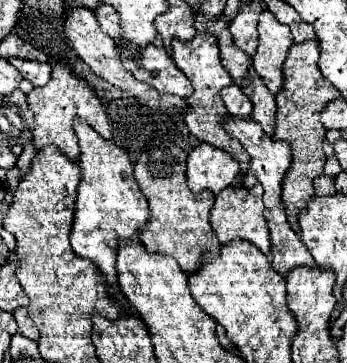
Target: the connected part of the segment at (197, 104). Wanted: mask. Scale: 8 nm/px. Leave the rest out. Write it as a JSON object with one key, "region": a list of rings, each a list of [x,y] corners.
{"region":[[[198,31],[196,37],[192,41],[172,41],[172,59],[174,63],[184,71],[184,75],[190,79],[192,87],[194,87],[194,93],[186,99],[188,103],[188,111],[184,113],[184,121],[190,129],[190,133],[194,137],[198,137],[200,141],[206,141],[210,143],[212,147],[220,147],[222,151],[230,153],[238,165],[240,165],[240,175],[238,175],[238,183],[234,183],[236,189],[242,187],[242,179],[244,179],[244,173],[246,169],[250,167],[250,157],[248,153],[244,151],[244,147],[240,145],[240,141],[236,141],[234,137],[228,135],[226,131],[226,121],[230,119],[222,99],[220,99],[220,89],[230,85],[230,77],[226,73],[226,69],[222,67],[220,63],[220,53],[218,53],[218,43],[216,43],[216,37],[210,35],[210,33],[204,33],[204,31]]]}

